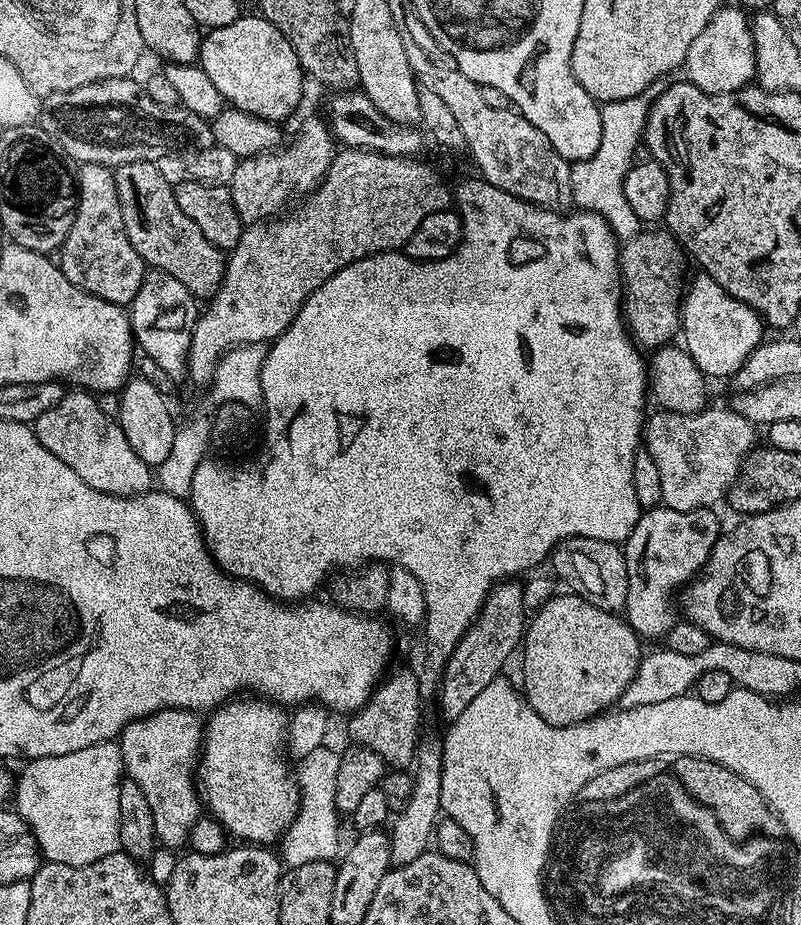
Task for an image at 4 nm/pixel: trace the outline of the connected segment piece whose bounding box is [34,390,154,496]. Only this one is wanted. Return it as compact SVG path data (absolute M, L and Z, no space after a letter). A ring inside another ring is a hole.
M72 390L65 394L36 419L34 431L38 442L54 458L62 458L94 490L115 496L139 496L153 487L153 469L134 454L130 442L126 442L126 434L122 434L119 419L102 414L96 396L87 391Z

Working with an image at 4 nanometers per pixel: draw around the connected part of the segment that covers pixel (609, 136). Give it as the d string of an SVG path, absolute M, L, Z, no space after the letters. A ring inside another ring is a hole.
M656 80L642 94L634 98L607 101L600 109L602 118L602 142L588 160L578 160L568 173L567 191L577 209L598 214L610 226L610 230L623 242L634 238L642 230L642 222L626 202L624 179L637 159L636 147L642 144L644 126L652 112L652 102L665 90L664 80Z

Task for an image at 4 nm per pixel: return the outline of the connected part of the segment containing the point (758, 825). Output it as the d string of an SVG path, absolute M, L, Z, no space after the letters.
M682 756L675 761L675 775L680 777L680 785L700 804L705 804L716 815L725 834L733 840L743 841L757 834L772 834L778 828L773 809L764 801L757 788L750 786L746 778L734 774L726 766L713 760L703 760L700 756Z

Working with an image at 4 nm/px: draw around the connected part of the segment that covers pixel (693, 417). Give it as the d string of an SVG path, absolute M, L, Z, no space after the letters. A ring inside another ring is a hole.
M709 406L698 414L674 414L663 410L656 410L653 416L651 413L642 429L642 444L650 458L654 458L658 474L662 477L663 507L674 510L698 510L712 508L719 500L721 503L735 482L742 462L748 453L757 447L756 432L757 425L742 418L742 414L738 414L731 406Z

